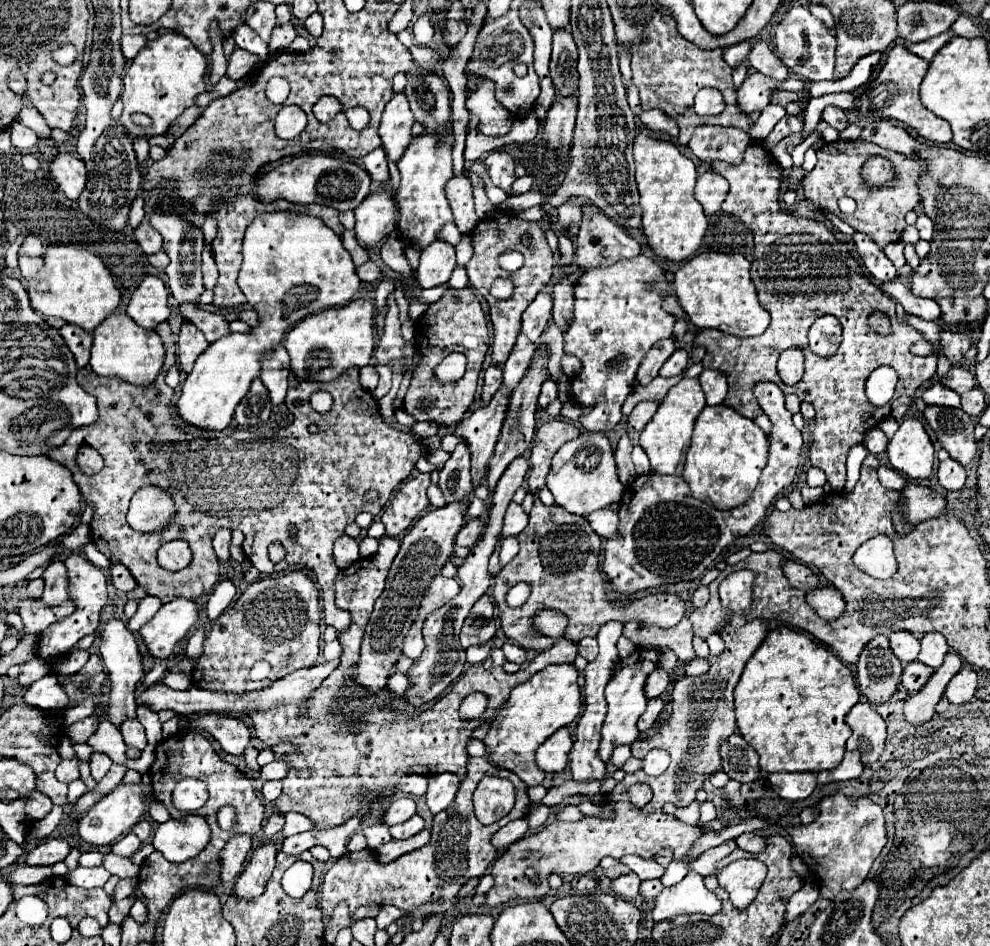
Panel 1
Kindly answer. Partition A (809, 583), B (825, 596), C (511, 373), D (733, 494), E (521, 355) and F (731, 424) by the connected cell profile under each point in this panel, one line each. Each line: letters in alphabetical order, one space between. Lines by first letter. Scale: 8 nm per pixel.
A
B
C E
D F

